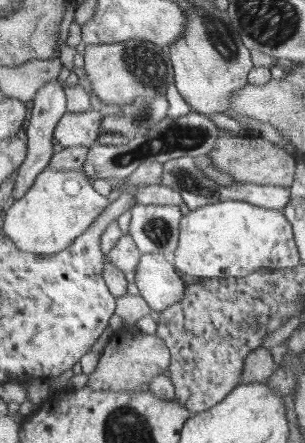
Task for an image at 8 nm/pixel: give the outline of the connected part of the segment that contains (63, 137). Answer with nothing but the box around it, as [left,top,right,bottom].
[54,109,102,148]

